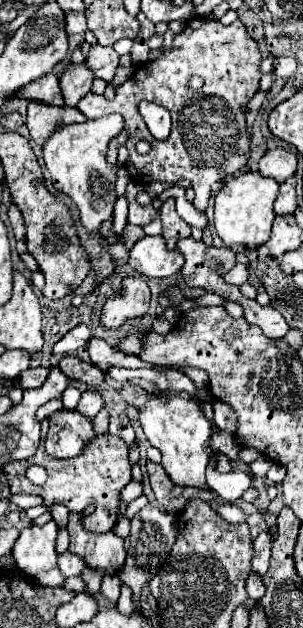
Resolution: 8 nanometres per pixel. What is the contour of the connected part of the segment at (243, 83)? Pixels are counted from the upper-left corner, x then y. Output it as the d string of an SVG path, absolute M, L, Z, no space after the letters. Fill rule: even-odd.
M198 16L198 18L190 20L180 34L174 36L172 50L168 54L158 58L158 62L146 62L146 64L138 66L138 70L116 90L116 98L112 102L108 102L104 96L96 96L96 94L90 92L90 94L86 94L86 98L82 98L78 102L78 110L86 118L102 118L102 116L114 114L114 112L120 114L126 122L128 132L130 132L130 138L126 142L126 148L130 152L128 162L126 162L126 170L128 170L130 178L136 184L190 180L192 188L196 192L196 198L194 198L192 204L198 212L204 212L206 206L208 206L212 184L218 182L218 180L224 180L226 176L232 176L234 172L244 168L246 162L248 162L250 138L246 136L246 120L244 120L246 112L244 110L246 110L246 104L250 102L250 98L258 92L258 82L260 82L260 76L262 76L260 62L262 62L262 54L258 50L258 44L246 32L246 28L240 20L236 20L230 26L224 26L218 20L204 20L204 18ZM194 74L198 74L206 80L206 84L200 90L190 90L188 88L188 78L194 76ZM140 100L156 102L170 112L172 132L166 140L152 138L150 130L146 128L146 124L144 124L144 120L138 112L138 102ZM140 140L148 140L152 144L152 150L148 154L138 154L136 152L136 144Z

